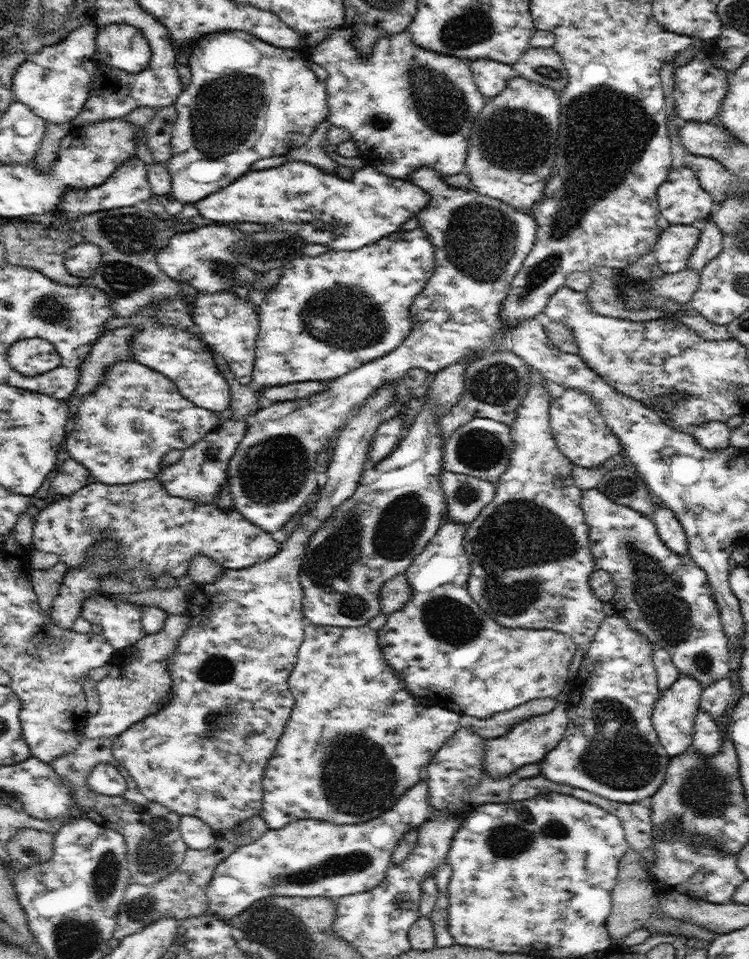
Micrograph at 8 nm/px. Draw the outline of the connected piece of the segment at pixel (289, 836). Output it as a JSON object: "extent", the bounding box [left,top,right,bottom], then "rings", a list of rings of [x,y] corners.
{"extent":[206,777,432,919],"rings":[[[423,777],[398,799],[384,815],[372,821],[356,825],[336,825],[318,819],[296,820],[280,830],[268,830],[262,837],[250,844],[239,846],[220,864],[217,864],[212,881],[206,890],[209,912],[222,919],[236,918],[253,902],[262,898],[282,897],[327,897],[339,899],[348,895],[362,894],[376,889],[392,865],[391,856],[399,845],[403,834],[410,828],[420,827],[432,814],[428,796],[428,784]]]}

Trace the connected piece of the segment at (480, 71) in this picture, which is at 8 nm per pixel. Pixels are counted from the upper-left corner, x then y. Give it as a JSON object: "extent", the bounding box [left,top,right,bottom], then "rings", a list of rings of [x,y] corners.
{"extent":[469,58,516,100],"rings":[[[480,58],[469,62],[478,90],[486,100],[495,97],[516,76],[514,68],[491,59]]]}

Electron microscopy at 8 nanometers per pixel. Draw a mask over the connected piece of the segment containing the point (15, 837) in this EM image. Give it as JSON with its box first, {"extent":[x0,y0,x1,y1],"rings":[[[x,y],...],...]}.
{"extent":[6,828,55,866],"rings":[[[22,828],[16,831],[6,843],[6,850],[11,860],[24,866],[44,864],[53,855],[55,834],[34,828]]]}

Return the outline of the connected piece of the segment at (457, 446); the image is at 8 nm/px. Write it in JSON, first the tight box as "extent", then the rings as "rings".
{"extent":[443,416,512,483],"rings":[[[477,416],[464,426],[457,428],[445,440],[444,448],[443,470],[498,483],[502,473],[508,468],[512,454],[511,427],[491,418]]]}

